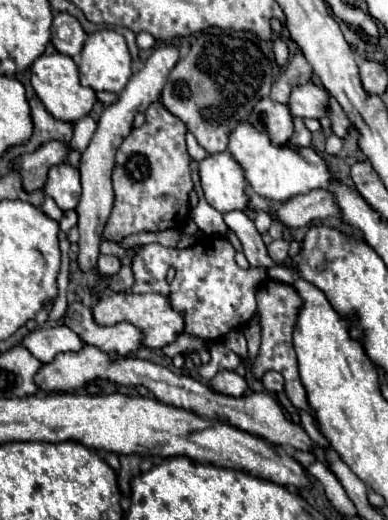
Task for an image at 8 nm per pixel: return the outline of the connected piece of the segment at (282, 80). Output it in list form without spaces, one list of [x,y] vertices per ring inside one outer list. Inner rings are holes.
[[[300,51],[292,57],[292,61],[286,67],[288,67],[288,71],[284,71],[274,81],[274,87],[272,87],[272,93],[270,93],[270,99],[278,101],[278,103],[284,103],[284,105],[288,103],[292,89],[310,83],[312,73],[314,73],[312,67],[310,67],[310,63],[304,59],[304,55]]]

